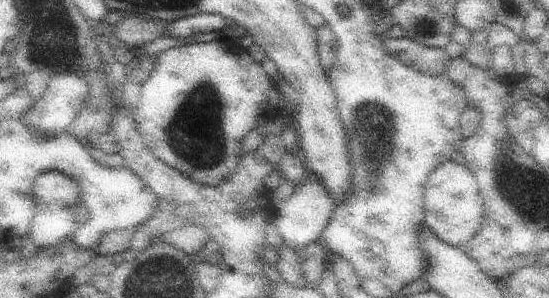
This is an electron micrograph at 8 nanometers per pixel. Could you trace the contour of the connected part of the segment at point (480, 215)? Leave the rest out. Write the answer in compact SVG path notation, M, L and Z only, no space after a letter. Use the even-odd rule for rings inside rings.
M451 159L435 168L425 183L425 223L445 244L463 248L477 236L485 216L484 204L473 173Z

